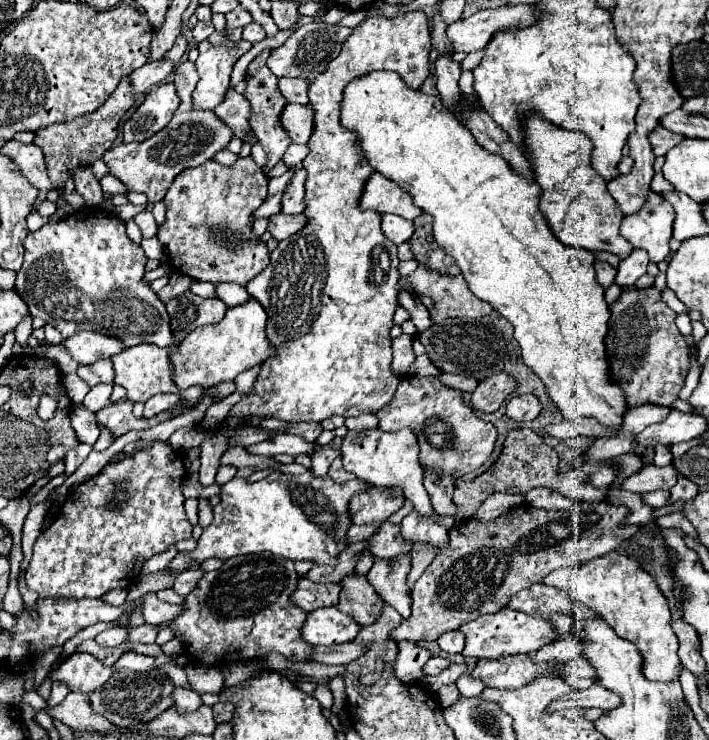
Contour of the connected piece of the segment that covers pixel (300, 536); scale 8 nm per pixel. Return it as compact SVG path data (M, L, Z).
M272 472L264 480L248 482L248 478L236 476L230 482L220 486L220 504L214 506L214 522L202 532L198 546L194 552L178 554L174 562L168 566L170 570L182 572L188 568L190 562L204 562L212 556L228 560L232 556L242 554L258 554L258 552L272 552L282 558L290 560L312 560L318 564L332 564L336 562L336 554L346 548L346 530L350 526L348 522L348 500L358 494L358 490L366 490L366 482L362 480L350 480L344 484L336 484L330 476L318 478L312 472L306 474L284 474L284 472Z

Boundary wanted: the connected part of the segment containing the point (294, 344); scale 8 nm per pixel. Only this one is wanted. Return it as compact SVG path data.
M410 10L410 12L400 12L398 16L394 18L386 18L382 14L378 16L368 16L364 18L354 30L352 34L344 40L344 46L342 46L342 52L332 60L328 62L328 68L326 72L322 72L322 76L318 76L310 90L308 90L308 96L310 96L310 104L312 110L314 110L314 130L312 130L312 136L308 140L308 148L310 148L310 154L304 158L302 166L304 170L308 172L308 180L306 180L306 196L304 196L304 204L306 204L306 210L304 210L304 216L306 216L306 226L296 232L294 236L290 236L288 240L280 242L272 252L270 252L270 264L256 276L252 278L248 284L246 284L246 290L252 298L256 298L266 314L268 314L268 326L266 326L266 334L268 334L268 340L280 350L280 354L276 354L276 358L268 358L268 362L264 362L260 366L260 374L256 378L256 384L250 392L250 396L244 396L232 410L230 410L230 416L238 416L240 421L244 421L244 418L248 418L250 414L258 414L260 418L266 418L266 416L274 416L274 418L280 418L280 420L296 420L296 422L322 422L324 418L328 416L344 416L344 418L350 418L350 416L360 416L360 414L378 414L382 408L386 408L390 404L390 400L394 398L398 386L400 386L400 376L396 376L392 372L392 338L390 338L390 328L394 324L392 316L394 316L394 310L398 306L398 288L396 288L396 282L400 278L398 274L398 256L396 256L396 246L392 242L388 242L380 230L380 214L376 214L374 210L360 210L358 208L358 198L360 198L360 190L364 186L364 182L370 178L370 174L374 172L370 166L368 166L368 160L360 154L360 148L356 144L356 138L352 132L344 130L340 126L340 100L342 100L342 92L344 92L344 86L352 80L352 78L358 78L358 76L364 76L372 70L394 70L402 76L402 80L410 86L410 88L420 88L422 82L428 78L430 74L430 66L428 66L428 54L430 54L430 28L428 28L428 16L422 12L422 10Z

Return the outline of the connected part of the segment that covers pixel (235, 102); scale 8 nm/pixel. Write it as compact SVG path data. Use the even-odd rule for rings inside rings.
M230 90L228 98L224 98L224 102L214 112L240 140L246 140L248 134L252 132L250 128L252 108L250 108L250 102L242 94Z

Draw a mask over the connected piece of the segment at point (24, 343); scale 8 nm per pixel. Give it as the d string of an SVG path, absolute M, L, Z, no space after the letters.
M24 318L20 322L20 326L14 330L14 334L16 334L16 342L22 346L24 354L32 355L33 349L28 346L28 338L32 336L32 318Z

